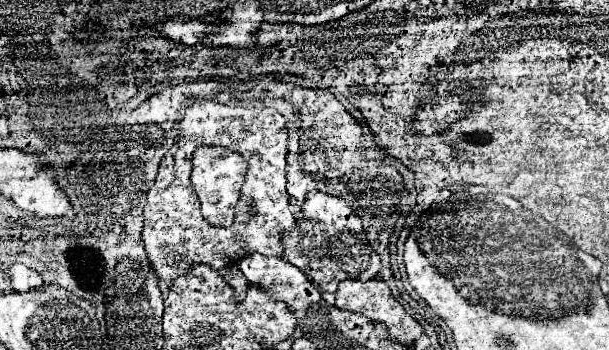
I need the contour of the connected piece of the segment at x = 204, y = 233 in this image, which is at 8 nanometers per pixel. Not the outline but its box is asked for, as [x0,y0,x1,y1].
[141,100,295,284]

